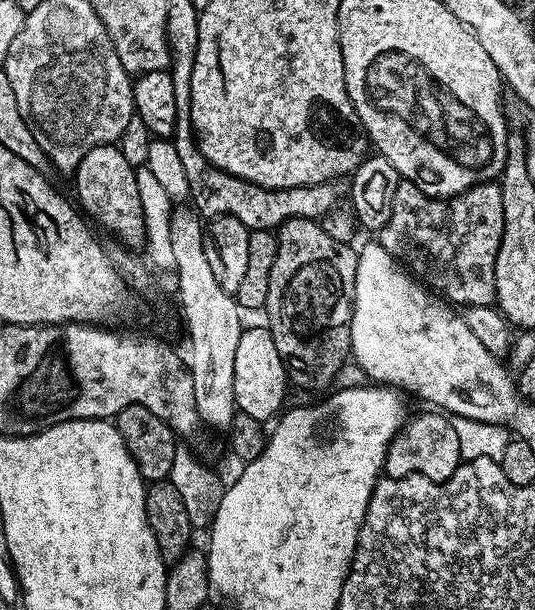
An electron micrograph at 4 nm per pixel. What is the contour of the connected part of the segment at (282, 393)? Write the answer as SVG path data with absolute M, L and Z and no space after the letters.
M263 324L248 325L241 340L237 340L237 356L233 359L233 396L238 413L253 416L253 420L264 424L270 423L284 409L287 386L289 370L281 352L277 352L277 344L273 344L270 329Z

